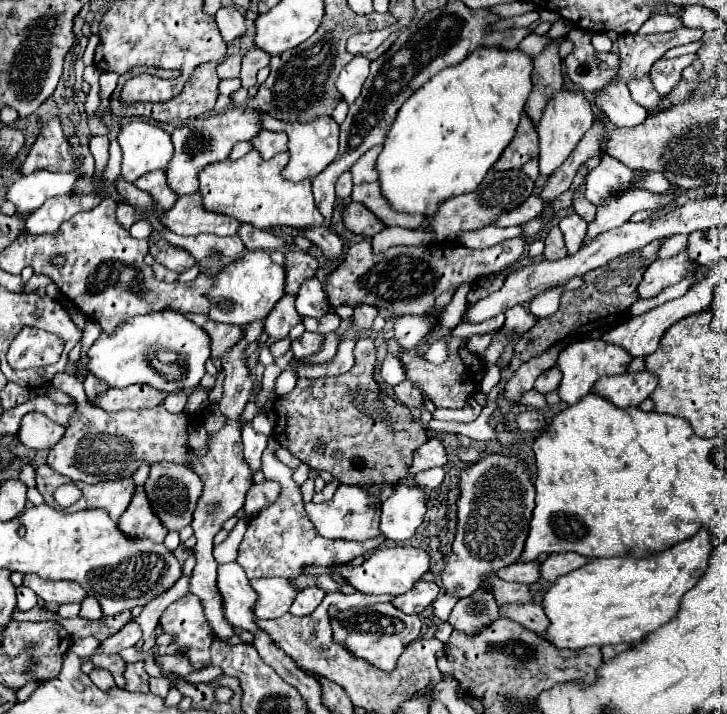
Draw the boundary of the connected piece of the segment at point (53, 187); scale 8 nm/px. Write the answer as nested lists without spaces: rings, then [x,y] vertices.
[[[38,171],[26,175],[10,185],[8,199],[16,205],[18,213],[36,211],[46,199],[58,195],[72,195],[76,189],[76,181],[82,177],[80,171],[68,173],[52,173],[52,171]]]

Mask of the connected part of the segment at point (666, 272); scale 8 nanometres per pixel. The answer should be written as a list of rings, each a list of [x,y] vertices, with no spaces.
[[[680,251],[676,257],[670,259],[656,259],[652,265],[648,265],[648,269],[644,271],[644,279],[638,285],[638,293],[642,299],[646,297],[654,297],[658,295],[662,289],[682,281],[686,277],[686,273],[690,275],[690,257],[688,251]]]

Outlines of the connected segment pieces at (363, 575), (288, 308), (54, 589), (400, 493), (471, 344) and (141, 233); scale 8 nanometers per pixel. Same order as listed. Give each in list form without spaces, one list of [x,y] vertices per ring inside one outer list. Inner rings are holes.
[[[384,547],[374,551],[360,567],[340,567],[338,573],[354,585],[358,591],[368,595],[402,595],[414,587],[414,583],[430,569],[430,553],[418,547]]]
[[[296,295],[282,297],[282,301],[278,301],[278,305],[274,307],[274,313],[270,313],[270,317],[266,317],[264,327],[270,337],[284,339],[284,337],[288,337],[290,329],[300,323],[300,313],[296,311],[294,301],[296,301]]]
[[[24,575],[24,585],[50,605],[82,603],[86,599],[86,591],[74,581],[50,581],[38,575]]]
[[[396,485],[392,495],[382,503],[380,531],[386,539],[406,541],[422,525],[426,515],[426,495],[418,485]]]
[[[475,334],[467,338],[468,349],[478,356],[485,353],[490,343],[492,343],[491,334]]]
[[[142,220],[134,223],[130,228],[130,235],[136,239],[147,239],[152,231],[153,227],[148,220]]]

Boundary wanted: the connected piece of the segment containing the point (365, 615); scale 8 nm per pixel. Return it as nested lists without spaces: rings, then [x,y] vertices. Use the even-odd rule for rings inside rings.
[[[392,603],[352,607],[352,609],[340,611],[340,615],[330,623],[332,623],[336,643],[346,645],[346,649],[354,657],[366,659],[382,671],[394,671],[404,647],[408,647],[420,635],[418,615],[406,615],[400,609],[396,609]]]

